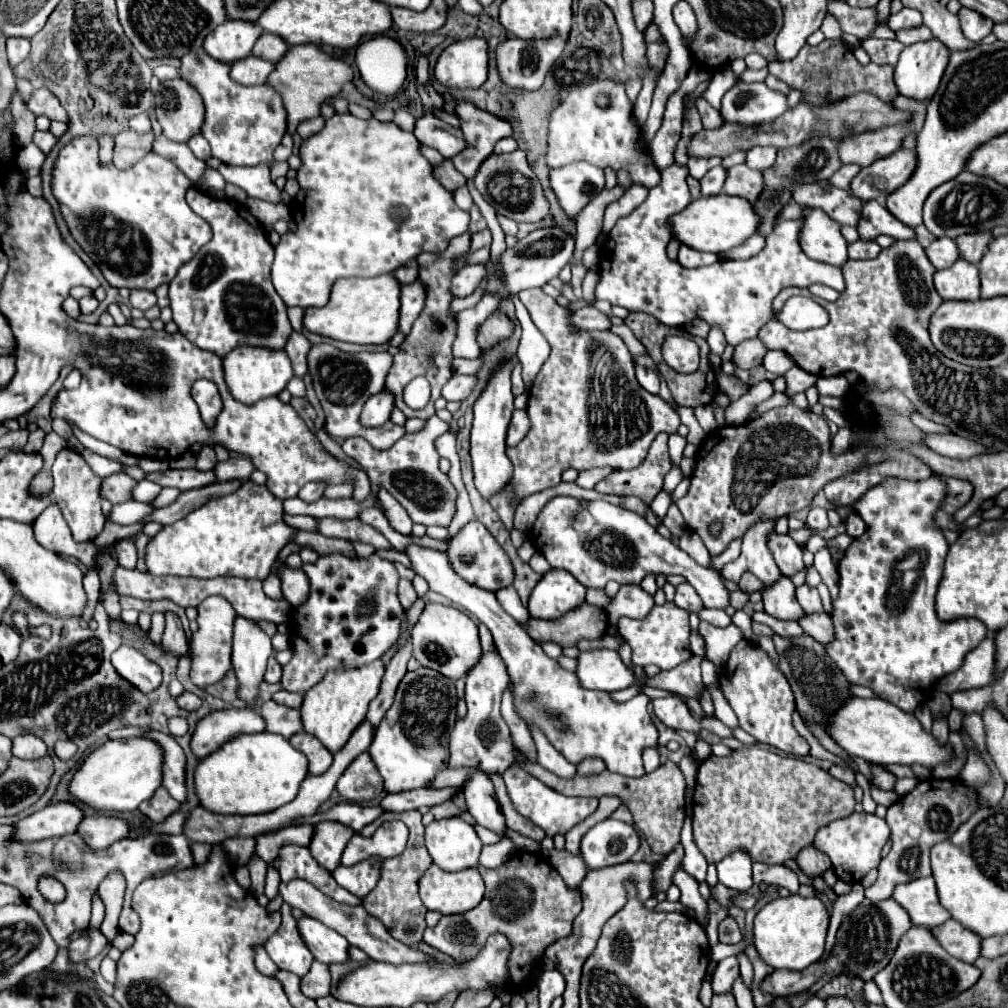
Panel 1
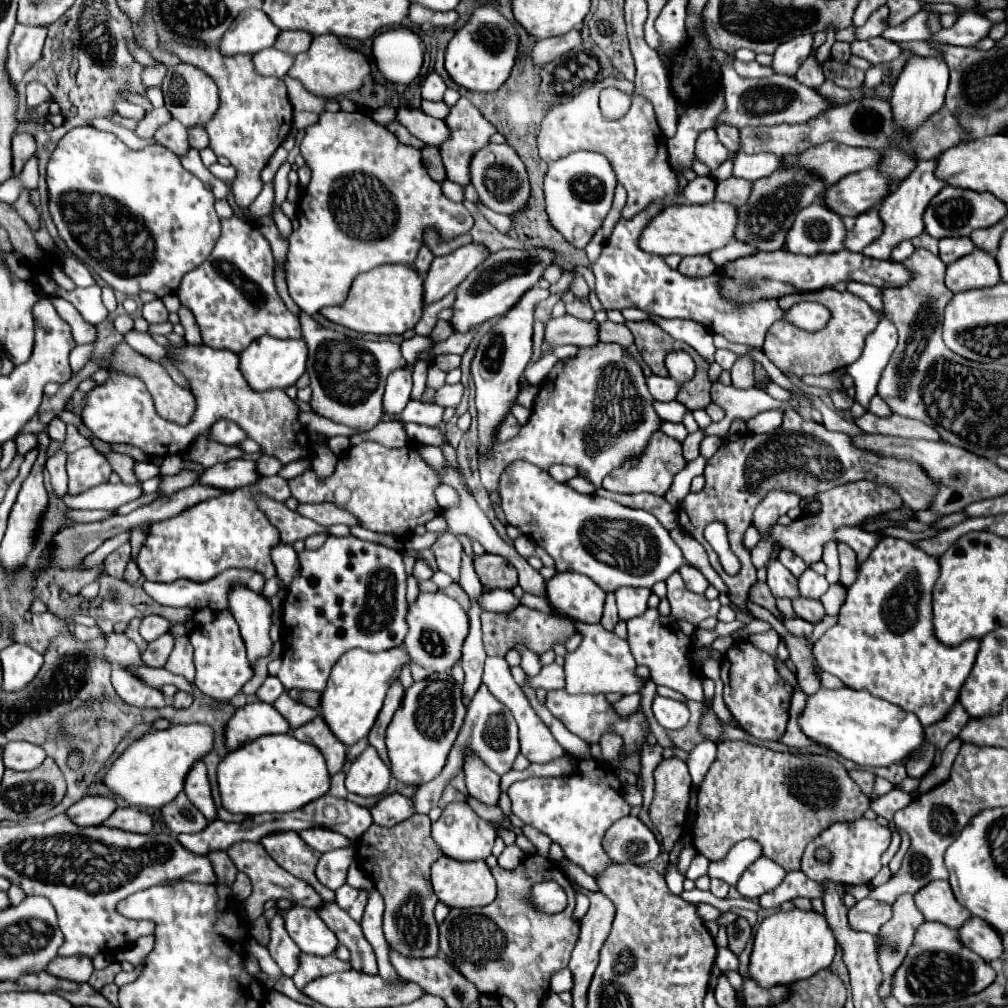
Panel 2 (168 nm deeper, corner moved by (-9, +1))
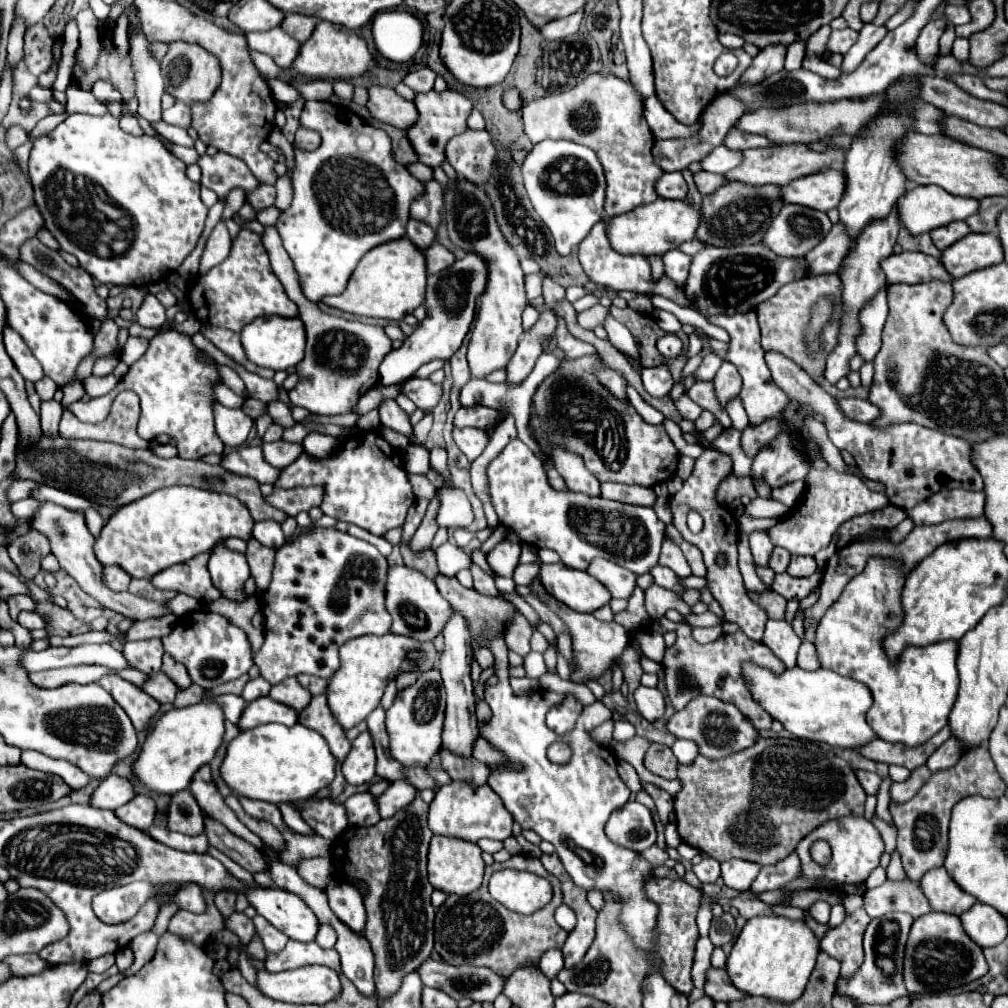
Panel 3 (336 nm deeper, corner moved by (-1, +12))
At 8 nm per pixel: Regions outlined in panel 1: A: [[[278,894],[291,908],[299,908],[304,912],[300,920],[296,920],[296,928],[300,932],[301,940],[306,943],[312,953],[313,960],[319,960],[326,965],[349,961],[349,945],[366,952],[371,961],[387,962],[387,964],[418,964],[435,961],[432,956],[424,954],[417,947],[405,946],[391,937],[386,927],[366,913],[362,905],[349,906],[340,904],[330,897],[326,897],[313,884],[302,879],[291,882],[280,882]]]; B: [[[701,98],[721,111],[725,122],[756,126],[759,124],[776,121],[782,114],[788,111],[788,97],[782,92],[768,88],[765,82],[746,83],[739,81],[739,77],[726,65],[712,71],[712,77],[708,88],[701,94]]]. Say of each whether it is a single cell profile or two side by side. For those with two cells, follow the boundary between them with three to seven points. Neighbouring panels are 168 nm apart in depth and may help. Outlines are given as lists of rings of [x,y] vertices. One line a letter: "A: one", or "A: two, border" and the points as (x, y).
A: two, border (305, 915), (318, 919), (326, 926), (334, 929), (349, 944)
B: two, border (739, 81), (721, 97), (721, 110)

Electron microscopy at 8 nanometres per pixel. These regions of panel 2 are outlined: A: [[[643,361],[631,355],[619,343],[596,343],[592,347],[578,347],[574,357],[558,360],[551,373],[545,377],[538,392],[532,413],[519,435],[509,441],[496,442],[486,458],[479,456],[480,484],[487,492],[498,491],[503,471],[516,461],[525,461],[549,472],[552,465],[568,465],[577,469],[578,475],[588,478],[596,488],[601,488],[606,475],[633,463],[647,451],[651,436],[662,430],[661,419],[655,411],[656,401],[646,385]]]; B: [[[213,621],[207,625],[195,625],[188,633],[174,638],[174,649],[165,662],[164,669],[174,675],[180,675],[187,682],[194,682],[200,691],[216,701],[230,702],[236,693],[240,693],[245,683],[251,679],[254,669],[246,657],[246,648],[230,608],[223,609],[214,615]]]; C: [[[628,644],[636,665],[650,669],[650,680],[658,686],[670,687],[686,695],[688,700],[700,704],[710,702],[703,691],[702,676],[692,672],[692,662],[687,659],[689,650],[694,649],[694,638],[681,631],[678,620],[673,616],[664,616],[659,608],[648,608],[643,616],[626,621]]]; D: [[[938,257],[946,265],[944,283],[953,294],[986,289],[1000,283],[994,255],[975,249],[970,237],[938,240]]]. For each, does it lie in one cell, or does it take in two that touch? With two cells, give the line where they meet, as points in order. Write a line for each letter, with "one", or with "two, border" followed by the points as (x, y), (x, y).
A: one
B: two, border (189, 633), (188, 638), (193, 650), (193, 664), (195, 668), (194, 681)
C: one
D: two, border (974, 248), (971, 252), (946, 266)

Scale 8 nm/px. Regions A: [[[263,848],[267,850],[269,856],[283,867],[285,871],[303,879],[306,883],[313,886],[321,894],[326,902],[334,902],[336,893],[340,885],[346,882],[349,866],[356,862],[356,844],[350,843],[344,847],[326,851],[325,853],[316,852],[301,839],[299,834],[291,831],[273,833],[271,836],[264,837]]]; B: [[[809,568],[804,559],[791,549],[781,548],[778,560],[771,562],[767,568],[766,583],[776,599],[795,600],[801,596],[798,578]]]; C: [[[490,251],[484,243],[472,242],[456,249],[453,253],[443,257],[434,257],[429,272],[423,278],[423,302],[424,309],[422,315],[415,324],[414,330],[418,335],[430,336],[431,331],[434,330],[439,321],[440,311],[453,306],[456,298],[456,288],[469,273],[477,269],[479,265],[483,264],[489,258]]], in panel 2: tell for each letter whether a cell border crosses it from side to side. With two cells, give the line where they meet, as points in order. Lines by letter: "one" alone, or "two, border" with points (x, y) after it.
A: two, border (322, 853), (315, 866), (315, 876), (334, 891)
B: two, border (777, 560), (787, 569), (797, 578)
C: two, border (455, 290), (439, 300), (424, 306)

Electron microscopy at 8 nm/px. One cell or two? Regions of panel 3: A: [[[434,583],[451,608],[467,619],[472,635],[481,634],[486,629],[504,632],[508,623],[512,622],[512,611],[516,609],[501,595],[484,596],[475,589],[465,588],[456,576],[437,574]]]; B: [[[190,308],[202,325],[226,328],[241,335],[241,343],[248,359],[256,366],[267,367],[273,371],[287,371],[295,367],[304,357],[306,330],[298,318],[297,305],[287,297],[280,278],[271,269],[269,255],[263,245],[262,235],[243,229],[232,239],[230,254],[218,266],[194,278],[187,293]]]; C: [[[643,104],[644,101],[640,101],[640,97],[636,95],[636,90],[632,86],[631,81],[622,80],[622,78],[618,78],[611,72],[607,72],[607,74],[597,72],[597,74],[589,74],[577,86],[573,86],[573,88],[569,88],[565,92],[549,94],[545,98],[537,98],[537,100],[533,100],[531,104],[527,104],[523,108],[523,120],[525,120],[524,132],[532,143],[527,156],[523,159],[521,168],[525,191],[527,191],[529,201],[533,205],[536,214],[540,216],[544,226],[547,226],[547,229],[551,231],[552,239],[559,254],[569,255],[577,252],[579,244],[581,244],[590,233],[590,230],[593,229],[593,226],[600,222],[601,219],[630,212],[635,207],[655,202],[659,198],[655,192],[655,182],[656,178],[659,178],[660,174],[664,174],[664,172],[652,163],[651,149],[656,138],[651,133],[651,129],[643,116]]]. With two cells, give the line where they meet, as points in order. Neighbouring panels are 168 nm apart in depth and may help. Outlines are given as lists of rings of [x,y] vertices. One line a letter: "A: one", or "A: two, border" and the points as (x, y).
A: one
B: two, border (297, 317), (284, 317), (276, 314), (261, 315), (250, 321), (240, 332)
C: two, border (532, 143), (548, 138), (566, 139), (586, 145), (594, 152), (606, 184), (605, 217)

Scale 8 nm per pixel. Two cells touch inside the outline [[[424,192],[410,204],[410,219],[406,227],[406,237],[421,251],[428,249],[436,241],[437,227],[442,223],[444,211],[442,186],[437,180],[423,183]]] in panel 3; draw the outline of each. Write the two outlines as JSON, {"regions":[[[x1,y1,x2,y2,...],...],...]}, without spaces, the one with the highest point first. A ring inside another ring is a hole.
{"regions":[[[429,180,423,183,424,192,417,196,410,204,410,217,425,222,431,229,437,231,442,223,442,211,444,211,442,186,437,180]],[[410,217,406,227,406,237,418,246,421,251,428,249,436,241,436,231,425,222]]]}

